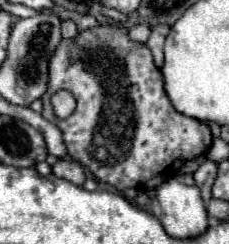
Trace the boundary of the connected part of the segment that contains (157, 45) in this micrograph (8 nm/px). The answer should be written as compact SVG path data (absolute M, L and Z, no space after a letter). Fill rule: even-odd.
M157 25L157 27L153 27L151 37L147 41L149 49L153 51L153 57L155 57L155 65L157 67L163 67L163 43L165 43L165 37L167 37L169 29L171 29L169 25Z

